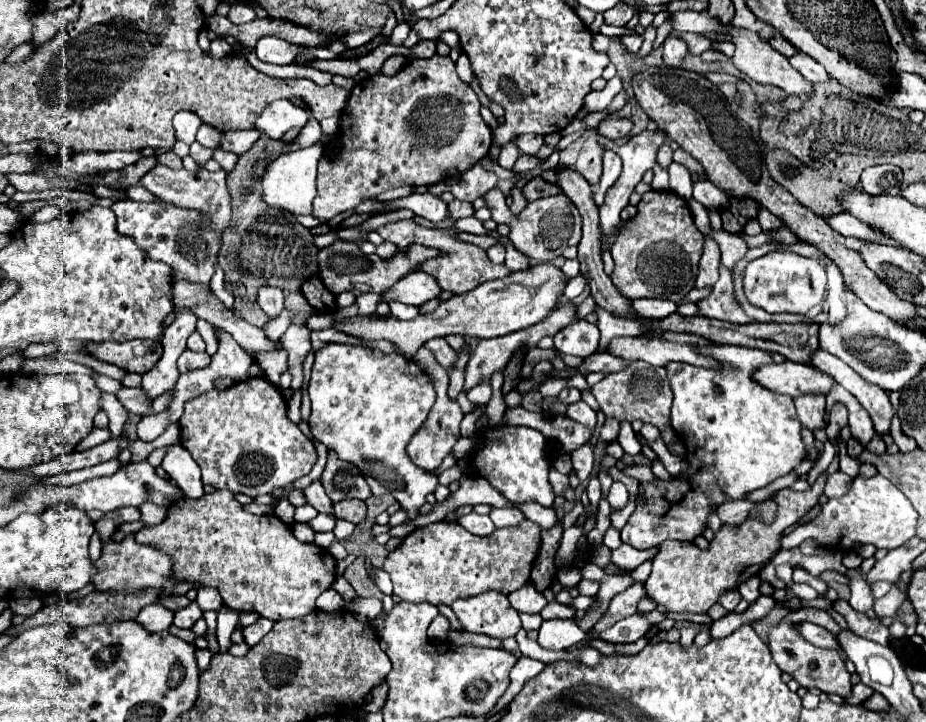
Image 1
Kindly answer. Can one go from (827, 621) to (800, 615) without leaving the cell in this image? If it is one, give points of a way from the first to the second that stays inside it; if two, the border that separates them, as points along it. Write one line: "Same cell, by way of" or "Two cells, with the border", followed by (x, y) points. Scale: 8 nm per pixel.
Same cell, by way of (813, 618)

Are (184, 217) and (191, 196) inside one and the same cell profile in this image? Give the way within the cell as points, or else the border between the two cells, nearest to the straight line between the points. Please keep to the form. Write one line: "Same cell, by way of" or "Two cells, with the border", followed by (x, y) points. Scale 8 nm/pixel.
Two cells, with the border (155, 199), (160, 199), (176, 206), (201, 210), (209, 218), (213, 229), (221, 237)

